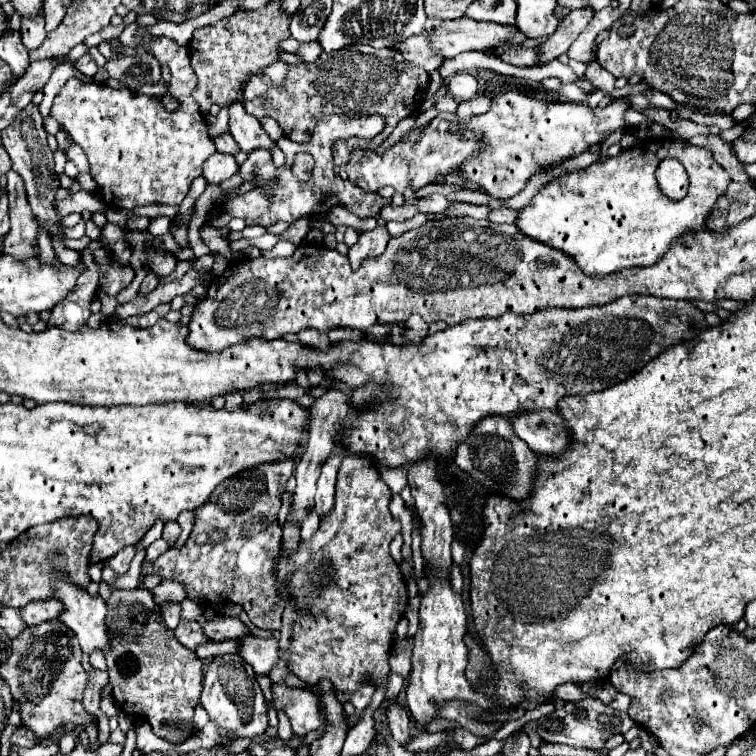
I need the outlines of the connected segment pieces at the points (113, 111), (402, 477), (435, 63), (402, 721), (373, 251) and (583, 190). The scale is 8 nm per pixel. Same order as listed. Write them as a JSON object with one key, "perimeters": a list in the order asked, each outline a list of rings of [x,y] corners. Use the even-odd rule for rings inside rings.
{"perimeters":[[[[142,38],[142,44],[140,44],[140,46],[142,46],[146,52],[150,52],[150,54],[160,62],[160,66],[168,66],[168,68],[170,68],[172,78],[170,78],[170,90],[168,90],[168,92],[170,92],[170,96],[178,102],[176,112],[168,112],[168,110],[160,104],[160,98],[150,98],[150,96],[140,94],[140,92],[116,90],[116,88],[108,88],[108,86],[94,84],[94,82],[92,82],[92,84],[86,84],[86,82],[82,82],[80,78],[70,78],[70,80],[62,86],[62,90],[60,90],[58,96],[54,98],[54,104],[52,104],[52,110],[50,110],[50,116],[56,118],[64,130],[68,130],[72,142],[78,144],[78,146],[84,150],[84,154],[88,156],[90,176],[92,176],[94,182],[98,184],[98,188],[100,188],[100,192],[102,192],[102,200],[104,200],[108,206],[112,206],[112,208],[126,208],[126,210],[132,210],[132,208],[136,208],[136,206],[148,206],[148,204],[182,204],[182,200],[186,198],[186,194],[188,194],[188,190],[190,190],[192,180],[202,174],[202,162],[216,152],[214,142],[212,142],[212,138],[208,136],[206,122],[204,122],[202,114],[198,112],[198,104],[192,100],[192,90],[196,88],[196,74],[192,72],[192,66],[190,66],[190,60],[188,60],[188,48],[176,44],[176,42],[170,40],[170,38],[152,38],[152,40],[144,40],[144,38]]],[[[400,467],[395,469],[382,468],[379,472],[393,494],[399,494],[407,485],[406,472]]],[[[420,34],[420,36],[412,36],[408,40],[400,40],[400,44],[394,46],[394,50],[398,50],[402,56],[404,56],[404,62],[406,64],[412,64],[412,66],[420,66],[424,68],[426,72],[434,72],[438,70],[438,66],[442,64],[442,56],[434,54],[430,50],[430,42],[428,42],[428,36],[426,34]]],[[[394,702],[388,708],[388,726],[390,726],[392,738],[398,744],[404,744],[408,740],[408,736],[412,734],[412,730],[410,730],[410,718],[408,718],[406,710],[398,702]]],[[[376,226],[374,230],[360,234],[360,240],[348,250],[348,260],[350,260],[352,270],[358,270],[364,258],[382,256],[388,240],[390,240],[390,234],[384,226]]],[[[648,140],[618,156],[606,156],[604,162],[552,178],[530,204],[518,210],[514,224],[524,236],[572,256],[586,276],[606,276],[624,268],[652,266],[682,234],[704,230],[706,214],[728,184],[730,174],[712,160],[708,150],[680,140]],[[664,158],[676,158],[688,172],[690,188],[678,202],[660,192],[654,176]]]]}

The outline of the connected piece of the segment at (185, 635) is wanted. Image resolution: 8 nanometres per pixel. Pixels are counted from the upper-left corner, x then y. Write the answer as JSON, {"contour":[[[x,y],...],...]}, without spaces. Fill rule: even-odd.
{"contour":[[[182,620],[182,622],[178,624],[178,628],[174,630],[174,636],[176,636],[176,640],[178,640],[180,644],[184,644],[184,646],[190,648],[190,650],[194,650],[198,644],[208,642],[208,638],[206,638],[204,632],[202,632],[202,626],[196,624],[196,622],[186,622],[186,620]]]}

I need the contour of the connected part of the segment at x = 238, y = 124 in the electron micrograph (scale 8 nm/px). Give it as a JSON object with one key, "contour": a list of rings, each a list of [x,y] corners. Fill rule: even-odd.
{"contour":[[[234,100],[228,106],[228,116],[230,116],[230,134],[242,152],[250,152],[254,148],[270,150],[276,144],[262,130],[260,122],[254,116],[244,112],[244,106],[240,100]]]}

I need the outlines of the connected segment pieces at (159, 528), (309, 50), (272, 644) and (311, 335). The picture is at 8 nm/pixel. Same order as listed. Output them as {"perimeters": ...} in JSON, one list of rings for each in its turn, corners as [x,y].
{"perimeters":[[[[156,522],[156,524],[152,526],[152,530],[148,530],[148,532],[144,534],[144,538],[142,538],[138,544],[142,544],[144,548],[148,548],[152,542],[160,539],[163,534],[164,524],[164,522]]],[[[312,42],[312,44],[302,44],[294,54],[304,62],[312,62],[320,56],[320,52],[322,52],[322,48],[318,46],[318,42]]],[[[248,634],[238,638],[238,654],[254,668],[256,674],[268,674],[270,668],[278,662],[278,640]]],[[[304,330],[304,332],[298,332],[296,334],[298,340],[304,344],[304,346],[312,346],[312,348],[318,348],[318,350],[326,350],[330,346],[330,340],[324,332],[316,332],[316,330]]]]}

